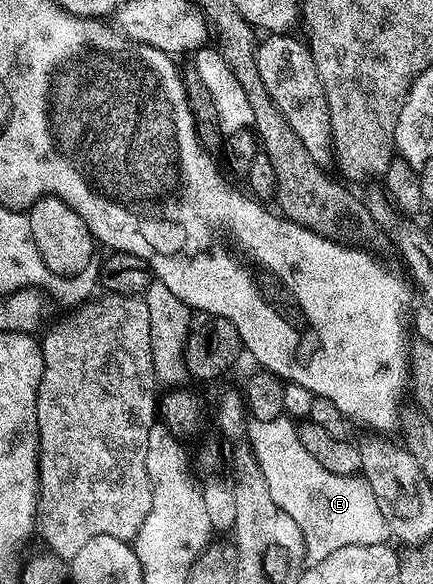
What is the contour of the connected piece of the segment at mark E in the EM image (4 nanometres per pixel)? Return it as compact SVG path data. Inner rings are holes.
M287 416L265 422L249 417L246 442L266 476L270 500L274 500L274 504L278 504L278 508L282 508L282 512L302 528L307 561L320 562L330 556L330 552L338 552L338 548L350 544L388 542L388 525L368 481L354 474L338 476L326 472L326 468L322 468L306 448L302 448L296 428L297 423Z

